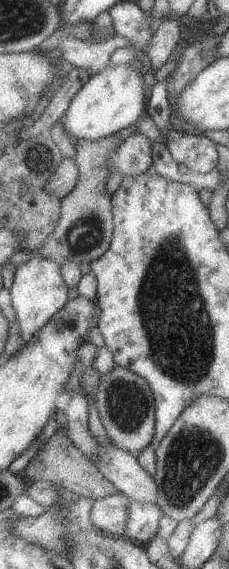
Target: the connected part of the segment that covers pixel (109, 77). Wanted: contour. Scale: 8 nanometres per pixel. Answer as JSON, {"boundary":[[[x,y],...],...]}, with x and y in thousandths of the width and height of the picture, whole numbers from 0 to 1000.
{"boundary":[[[493,111],[424,134],[402,134],[345,160],[336,172],[319,176],[319,186],[301,190],[293,204],[275,209],[297,230],[345,248],[450,246],[520,232],[563,230],[603,214],[607,204],[642,186],[629,128],[629,123],[607,127],[555,111],[533,114]]]}

